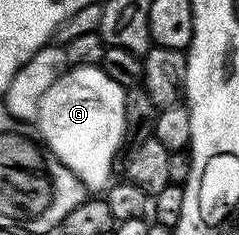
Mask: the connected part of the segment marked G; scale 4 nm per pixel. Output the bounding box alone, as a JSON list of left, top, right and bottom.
[36,65,127,191]

